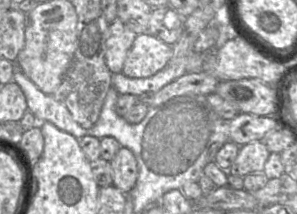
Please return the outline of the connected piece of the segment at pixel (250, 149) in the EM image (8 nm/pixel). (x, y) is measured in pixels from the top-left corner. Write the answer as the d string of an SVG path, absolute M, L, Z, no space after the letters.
M254 141L240 146L229 174L243 178L247 175L263 173L269 155L270 151L263 141Z

